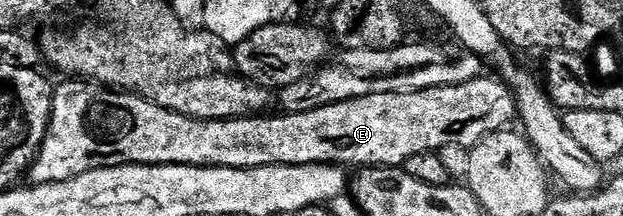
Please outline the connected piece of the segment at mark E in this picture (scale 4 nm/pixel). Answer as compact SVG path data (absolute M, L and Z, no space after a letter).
M78 77L68 78L63 81L60 87L56 86L51 100L51 123L47 127L47 136L43 142L43 147L39 151L38 157L31 164L29 179L32 184L40 183L60 183L66 179L77 177L86 171L92 171L98 167L123 167L127 163L140 163L156 167L157 165L169 165L170 163L180 163L190 167L264 167L274 163L284 163L286 167L302 167L305 163L318 163L320 165L344 165L343 163L359 163L358 165L374 165L377 167L398 167L406 164L406 161L413 153L425 153L426 151L438 152L439 147L451 147L454 143L460 143L463 149L470 148L479 142L484 135L492 131L502 131L508 126L507 123L516 118L515 99L506 83L498 78L487 79L480 77L462 83L461 85L449 85L448 87L425 87L420 91L412 89L398 89L399 91L375 91L372 95L368 93L355 93L351 98L343 99L340 103L324 103L322 105L311 105L306 109L295 109L292 115L271 115L268 119L263 117L244 117L241 119L194 119L188 115L182 115L176 111L165 109L156 103L150 103L148 99L141 95L136 95L134 91L120 91L114 87L106 87L104 83L88 81Z

